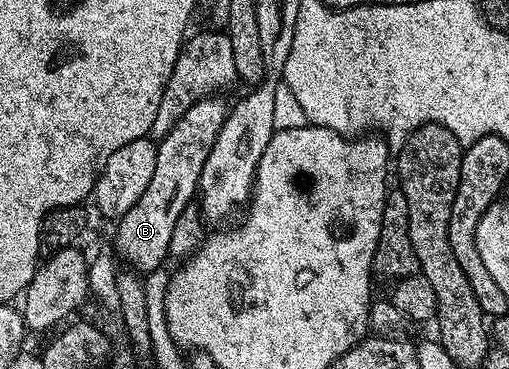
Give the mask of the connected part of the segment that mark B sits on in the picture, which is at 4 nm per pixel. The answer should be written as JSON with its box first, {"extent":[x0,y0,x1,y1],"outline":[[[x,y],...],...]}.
{"extent":[113,96,228,275],"outline":[[[221,96],[204,97],[201,101],[188,107],[184,115],[171,127],[166,135],[157,142],[156,149],[156,171],[153,172],[152,179],[148,182],[148,187],[137,199],[136,203],[123,217],[117,218],[118,230],[113,230],[113,246],[117,256],[127,261],[131,270],[145,275],[154,269],[163,268],[170,257],[169,240],[172,239],[172,227],[176,224],[184,207],[195,200],[199,192],[199,181],[204,168],[205,160],[208,159],[209,152],[212,151],[213,143],[223,127],[228,112],[227,102],[221,101]]]}

